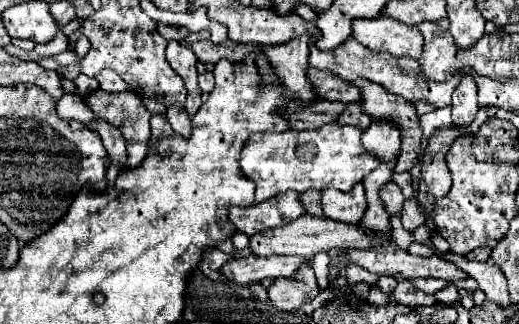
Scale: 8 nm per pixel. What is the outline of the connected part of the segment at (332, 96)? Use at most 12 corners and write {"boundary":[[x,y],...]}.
{"boundary":[[308,70],[324,100],[360,102],[362,92],[330,70]]}

